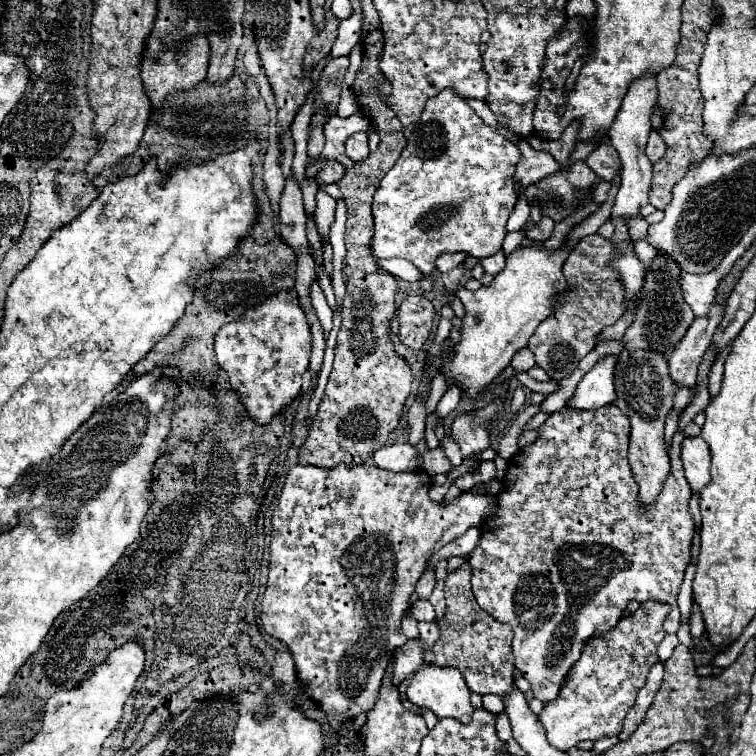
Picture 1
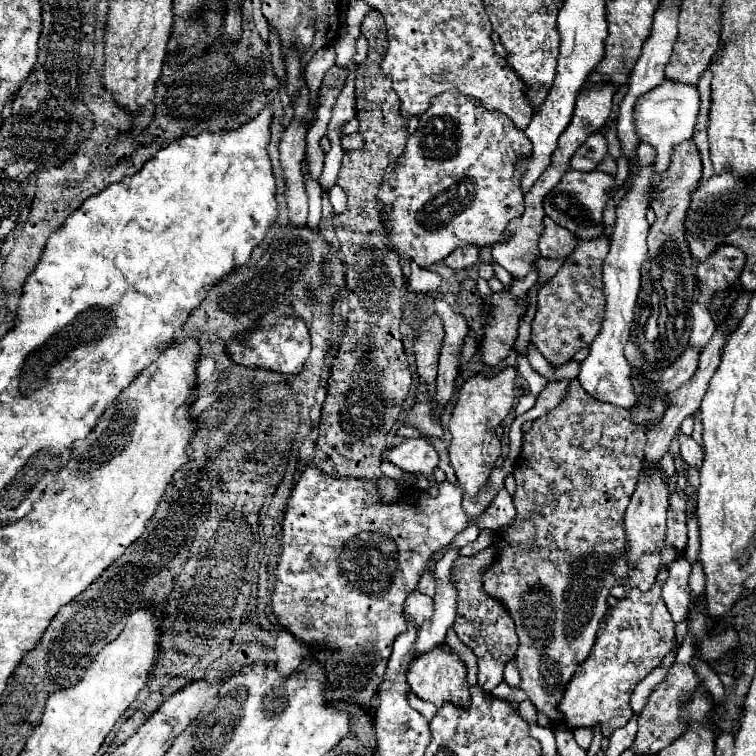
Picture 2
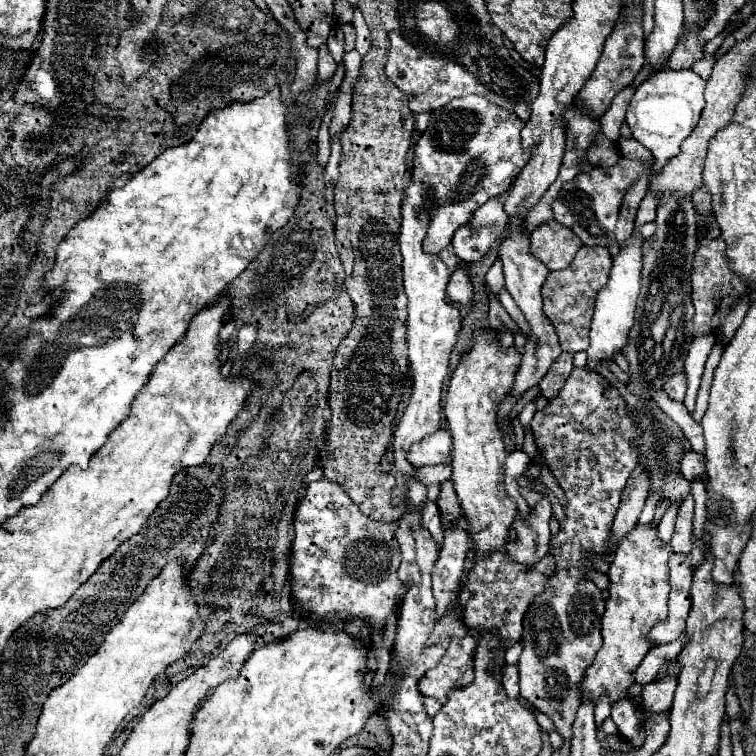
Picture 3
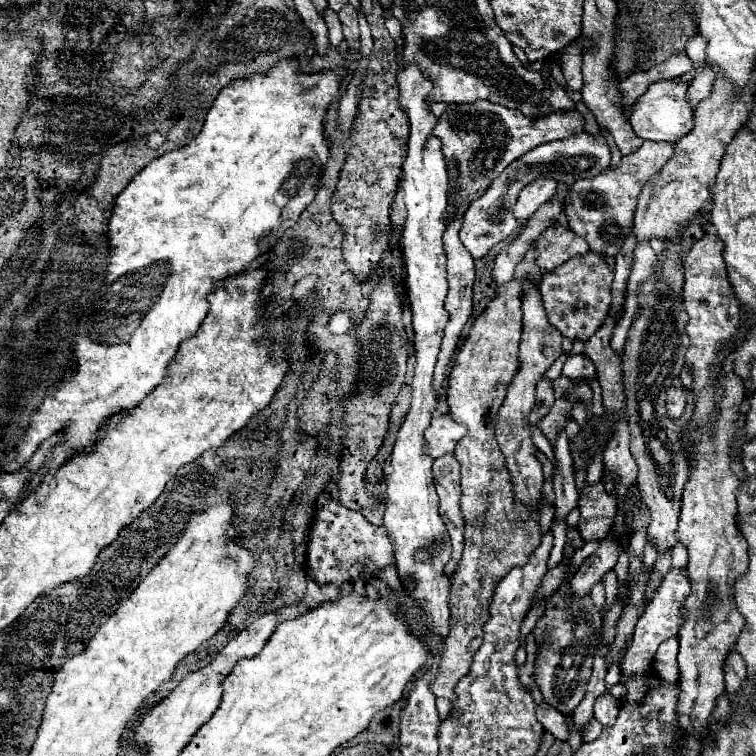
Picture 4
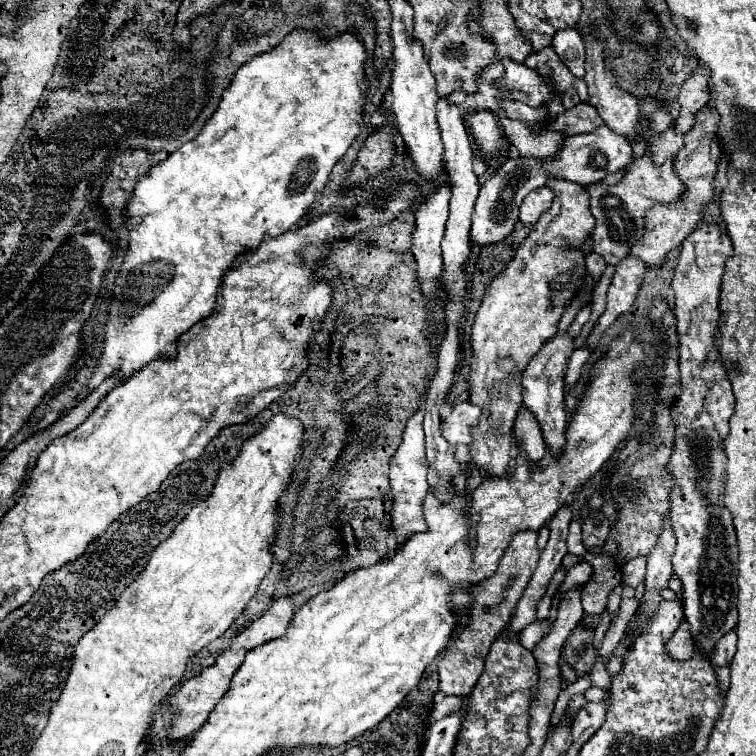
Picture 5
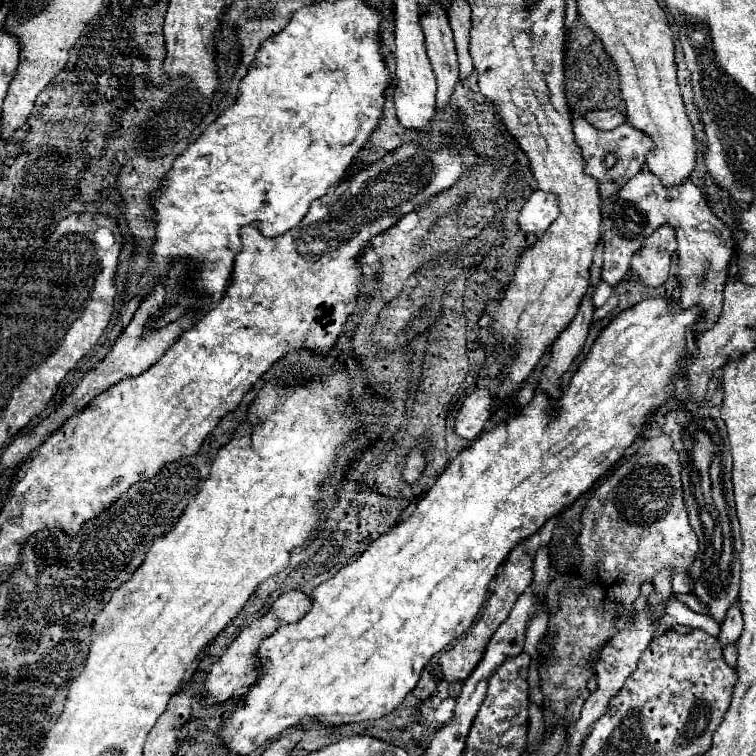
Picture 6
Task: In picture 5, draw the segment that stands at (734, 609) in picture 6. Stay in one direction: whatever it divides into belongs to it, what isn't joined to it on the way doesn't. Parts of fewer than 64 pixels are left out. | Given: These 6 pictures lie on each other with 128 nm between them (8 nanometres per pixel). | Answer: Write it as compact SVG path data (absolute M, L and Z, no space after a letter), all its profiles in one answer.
M732 628L732 632L726 632L716 642L716 648L714 648L712 658L710 658L714 666L728 666L730 664L730 660L736 654L736 640L738 640L738 634L736 634L736 628Z

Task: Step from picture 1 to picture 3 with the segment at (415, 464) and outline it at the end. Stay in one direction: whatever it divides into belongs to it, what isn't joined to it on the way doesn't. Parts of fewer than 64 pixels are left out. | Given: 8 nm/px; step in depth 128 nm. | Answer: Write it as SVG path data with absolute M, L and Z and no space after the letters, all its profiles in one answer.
M440 428L424 436L420 442L416 442L408 452L408 460L410 464L416 464L416 466L448 464L450 454L452 454L452 434Z

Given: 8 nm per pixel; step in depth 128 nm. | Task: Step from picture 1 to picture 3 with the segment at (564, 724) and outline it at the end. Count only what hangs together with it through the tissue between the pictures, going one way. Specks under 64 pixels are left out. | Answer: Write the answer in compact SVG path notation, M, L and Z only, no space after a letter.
M636 526L624 544L616 550L610 564L610 596L602 614L602 648L598 650L592 666L588 666L582 692L584 698L592 696L596 702L600 694L608 694L610 702L626 698L626 690L632 684L632 672L638 668L646 652L652 648L646 640L650 624L666 616L666 600L670 592L668 584L668 558L670 546L662 546L656 530L650 526Z

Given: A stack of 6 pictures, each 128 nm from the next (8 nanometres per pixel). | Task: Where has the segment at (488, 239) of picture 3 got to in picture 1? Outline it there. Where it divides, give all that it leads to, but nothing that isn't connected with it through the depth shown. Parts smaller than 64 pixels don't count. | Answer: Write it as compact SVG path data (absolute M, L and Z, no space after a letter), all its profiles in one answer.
M456 252L456 254L444 254L444 256L440 256L440 258L436 260L436 268L438 268L440 272L448 272L448 270L460 266L460 264L464 262L464 258L466 258L466 254L462 254L462 252Z

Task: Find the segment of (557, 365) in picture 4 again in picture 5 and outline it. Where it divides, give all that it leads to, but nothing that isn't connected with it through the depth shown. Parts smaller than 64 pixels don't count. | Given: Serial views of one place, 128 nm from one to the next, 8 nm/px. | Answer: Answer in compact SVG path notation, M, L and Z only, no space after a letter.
M607 265L600 281L596 285L592 294L592 313L585 325L582 327L579 337L574 341L574 349L583 346L584 341L588 334L593 329L594 324L597 322L598 318L604 313L606 308L606 293L608 287L611 283L611 278L613 277L615 271L614 266Z

